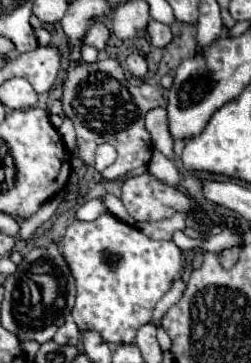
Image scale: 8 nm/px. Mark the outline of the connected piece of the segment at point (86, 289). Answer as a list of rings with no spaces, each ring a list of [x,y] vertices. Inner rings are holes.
[[[105,212],[93,222],[73,222],[63,240],[61,240],[61,252],[63,258],[75,278],[75,306],[73,306],[73,318],[81,330],[95,328],[105,342],[113,344],[129,344],[135,338],[135,332],[151,322],[155,304],[161,300],[161,296],[171,288],[173,280],[183,270],[183,258],[181,250],[175,246],[175,242],[165,240],[149,240],[141,230],[135,226],[129,226],[121,220],[117,220],[113,214]]]

